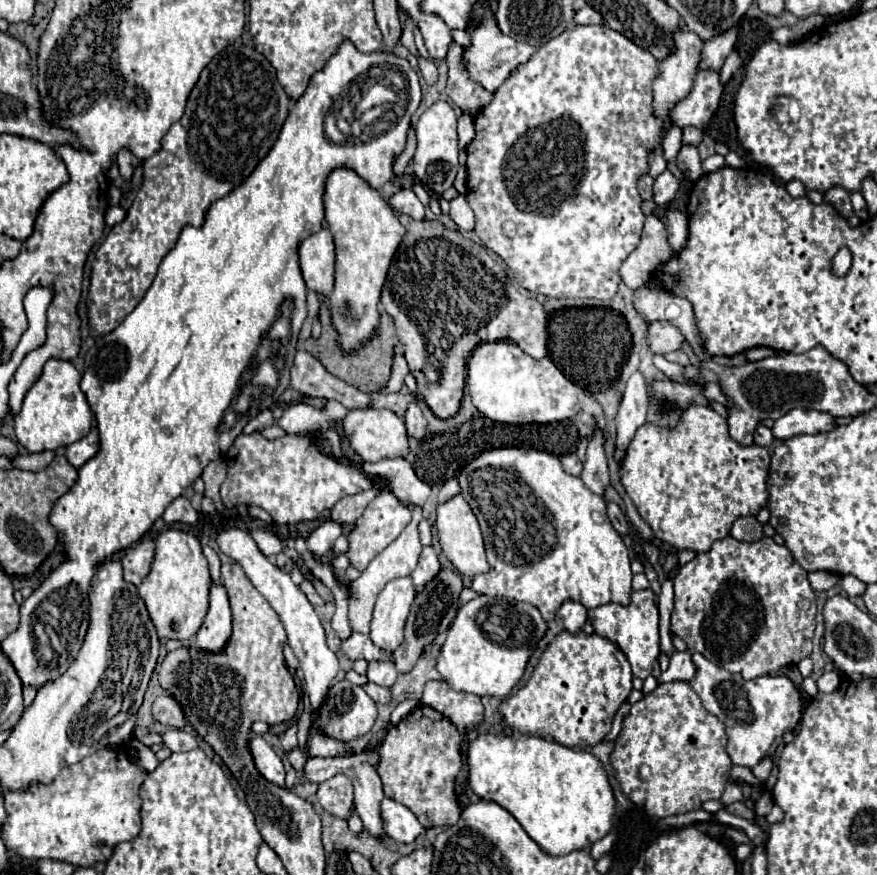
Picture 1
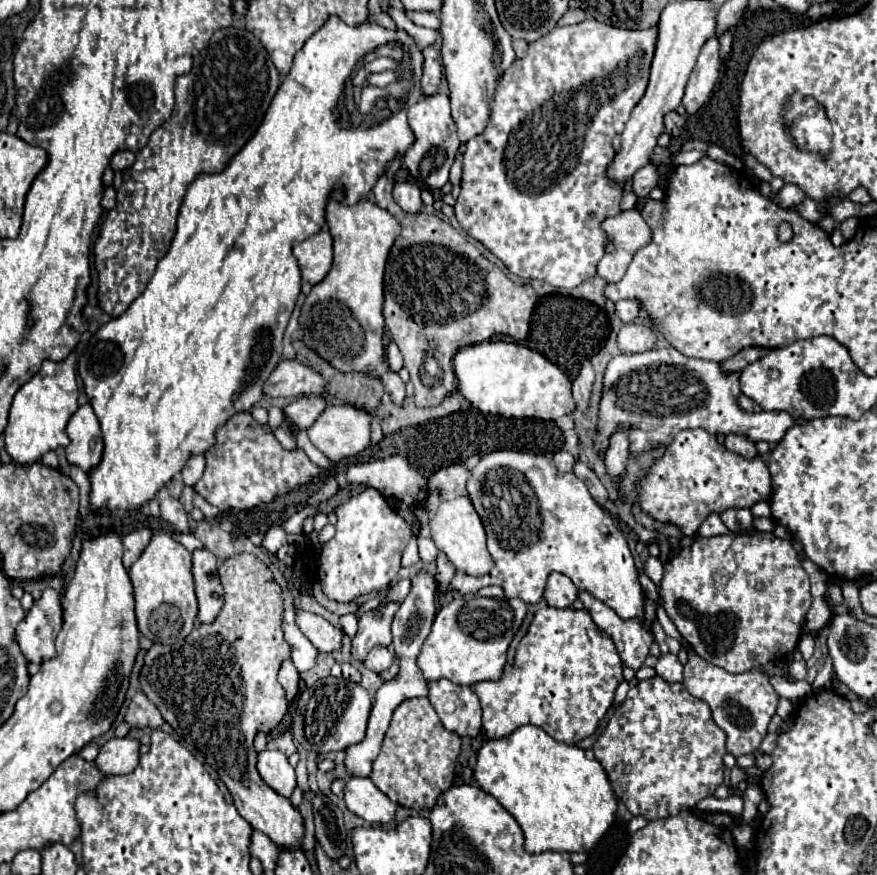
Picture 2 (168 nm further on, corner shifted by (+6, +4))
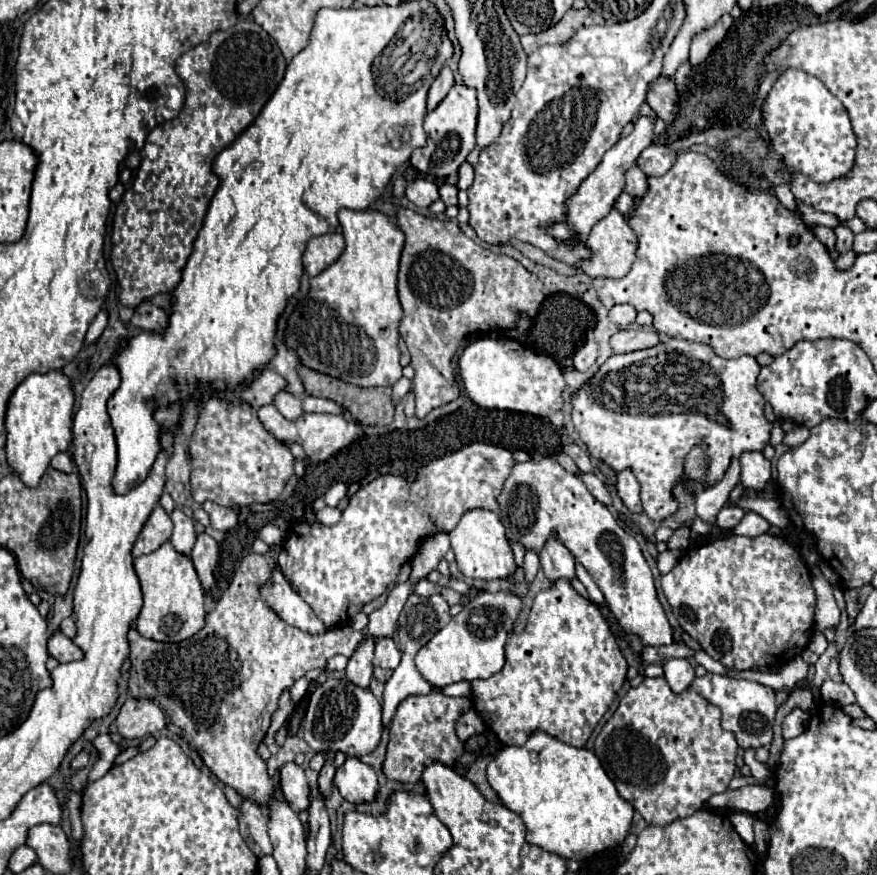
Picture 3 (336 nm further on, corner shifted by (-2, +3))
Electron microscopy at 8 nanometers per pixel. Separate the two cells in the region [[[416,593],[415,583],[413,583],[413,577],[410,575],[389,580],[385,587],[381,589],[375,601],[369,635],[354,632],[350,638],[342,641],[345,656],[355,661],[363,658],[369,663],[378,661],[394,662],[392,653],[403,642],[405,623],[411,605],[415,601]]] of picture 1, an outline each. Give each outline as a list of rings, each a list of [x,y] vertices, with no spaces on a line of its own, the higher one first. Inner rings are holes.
[[[410,575],[389,580],[381,589],[375,601],[369,633],[375,646],[392,653],[400,646],[416,593]]]
[[[354,632],[350,638],[342,641],[345,656],[351,660],[367,660],[367,662],[388,661],[394,662],[392,652],[387,652],[373,644],[369,635]]]

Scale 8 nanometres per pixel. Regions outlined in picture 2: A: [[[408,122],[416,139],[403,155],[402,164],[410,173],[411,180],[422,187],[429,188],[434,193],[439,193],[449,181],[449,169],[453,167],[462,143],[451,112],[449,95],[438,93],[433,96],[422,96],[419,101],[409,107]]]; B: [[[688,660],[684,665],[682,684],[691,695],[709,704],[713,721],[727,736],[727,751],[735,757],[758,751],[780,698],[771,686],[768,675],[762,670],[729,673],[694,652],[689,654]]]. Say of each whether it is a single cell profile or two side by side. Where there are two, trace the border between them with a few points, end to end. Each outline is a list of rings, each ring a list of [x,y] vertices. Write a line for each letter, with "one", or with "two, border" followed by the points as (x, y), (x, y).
A: one
B: one

